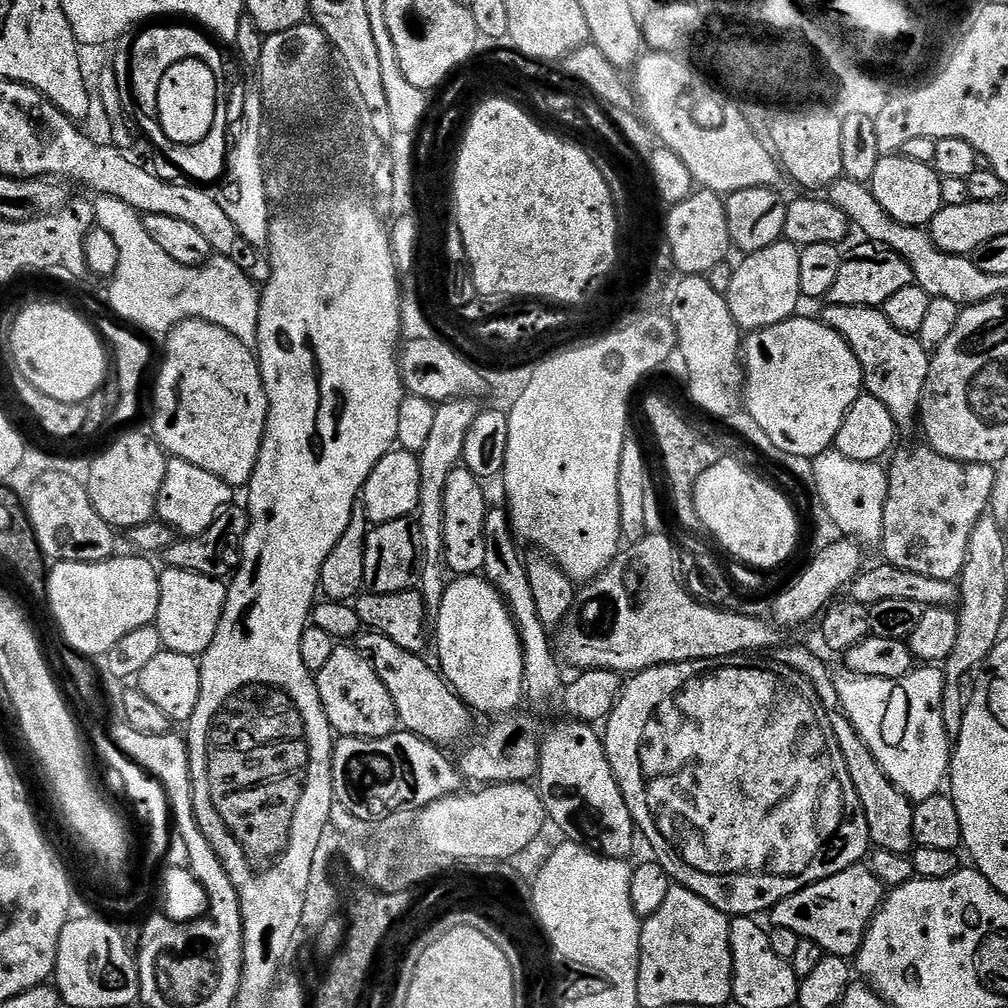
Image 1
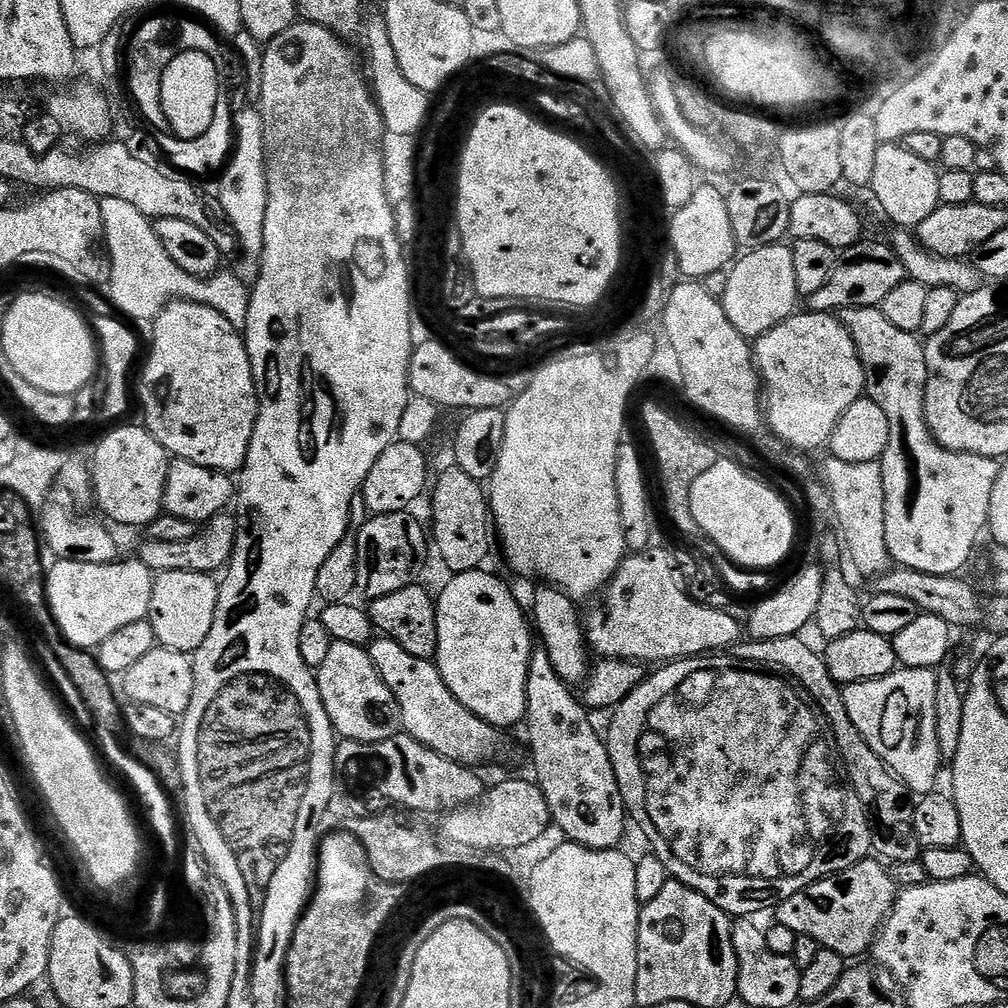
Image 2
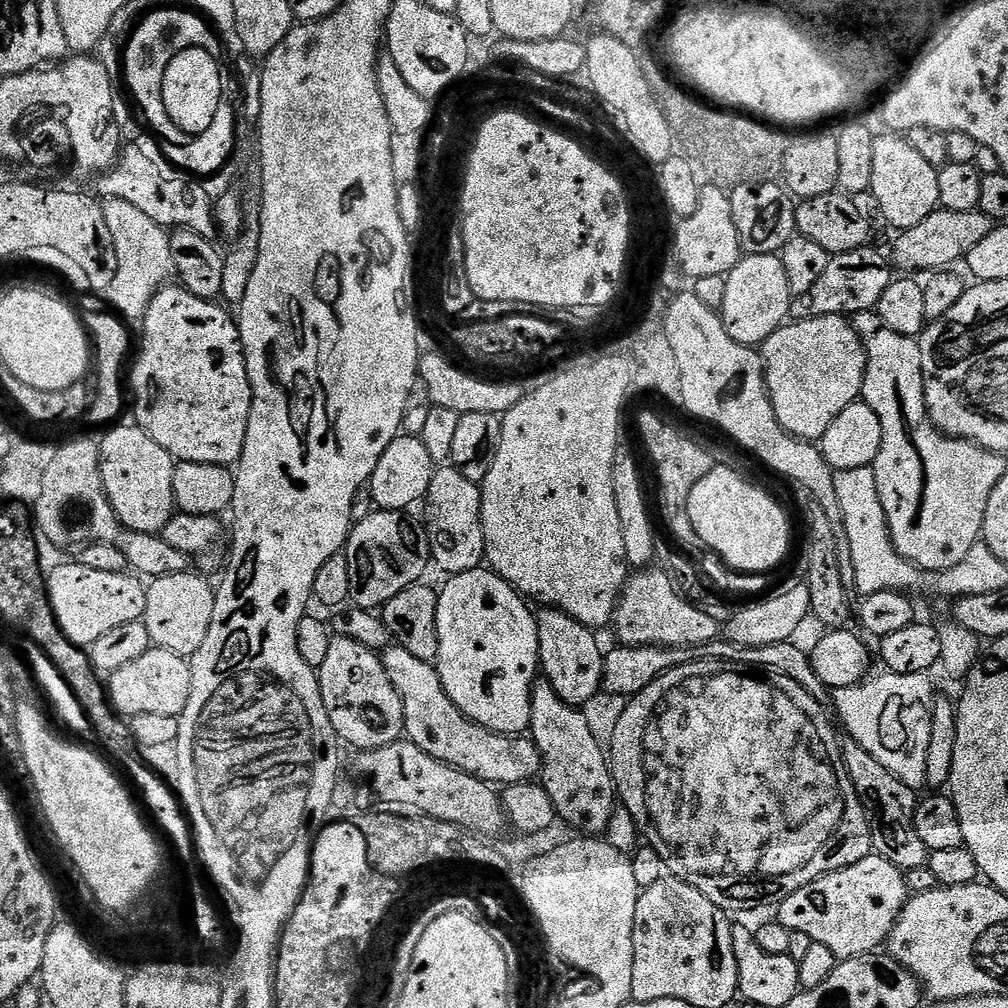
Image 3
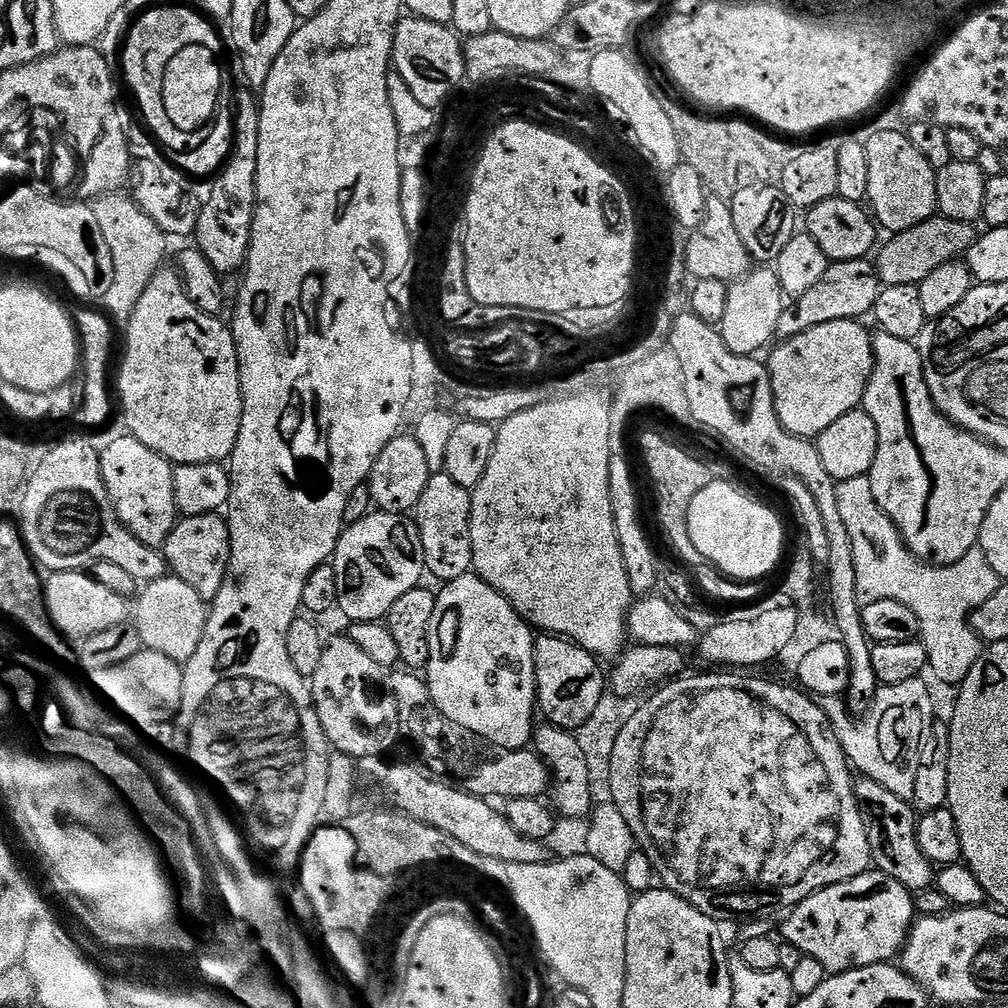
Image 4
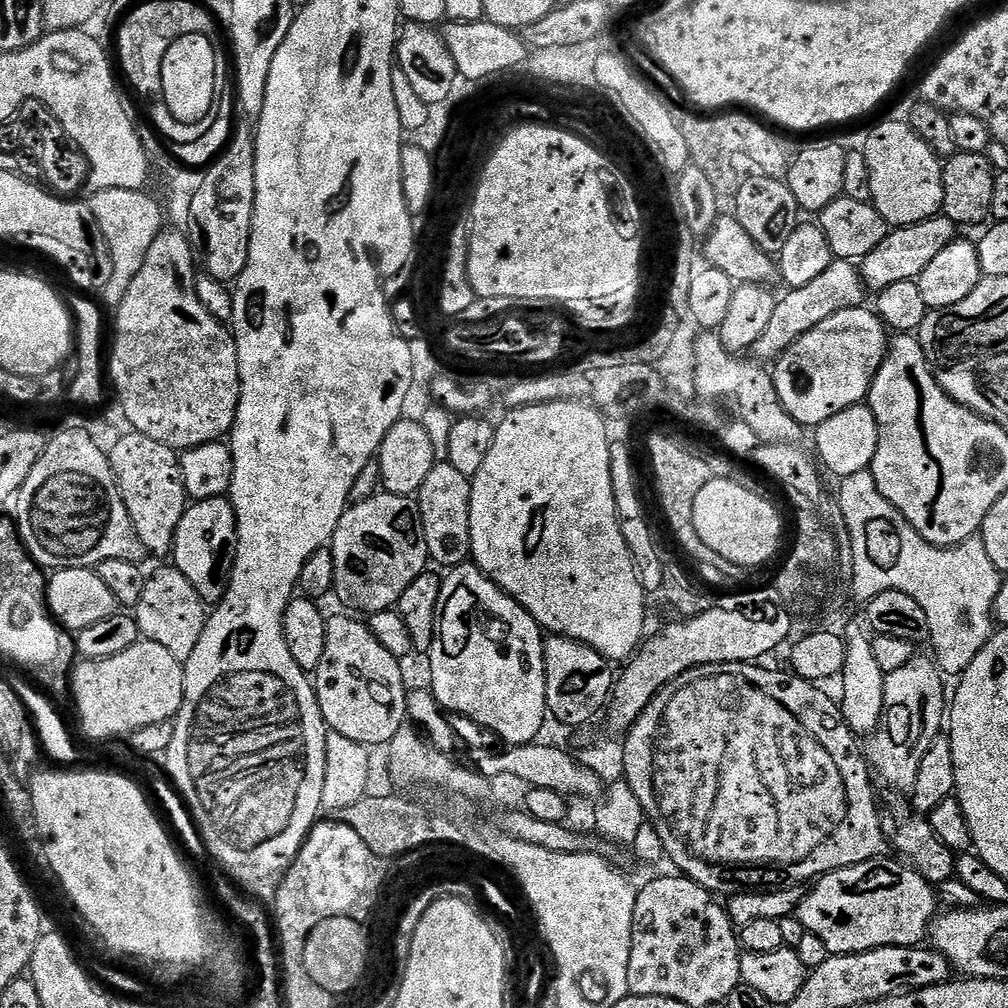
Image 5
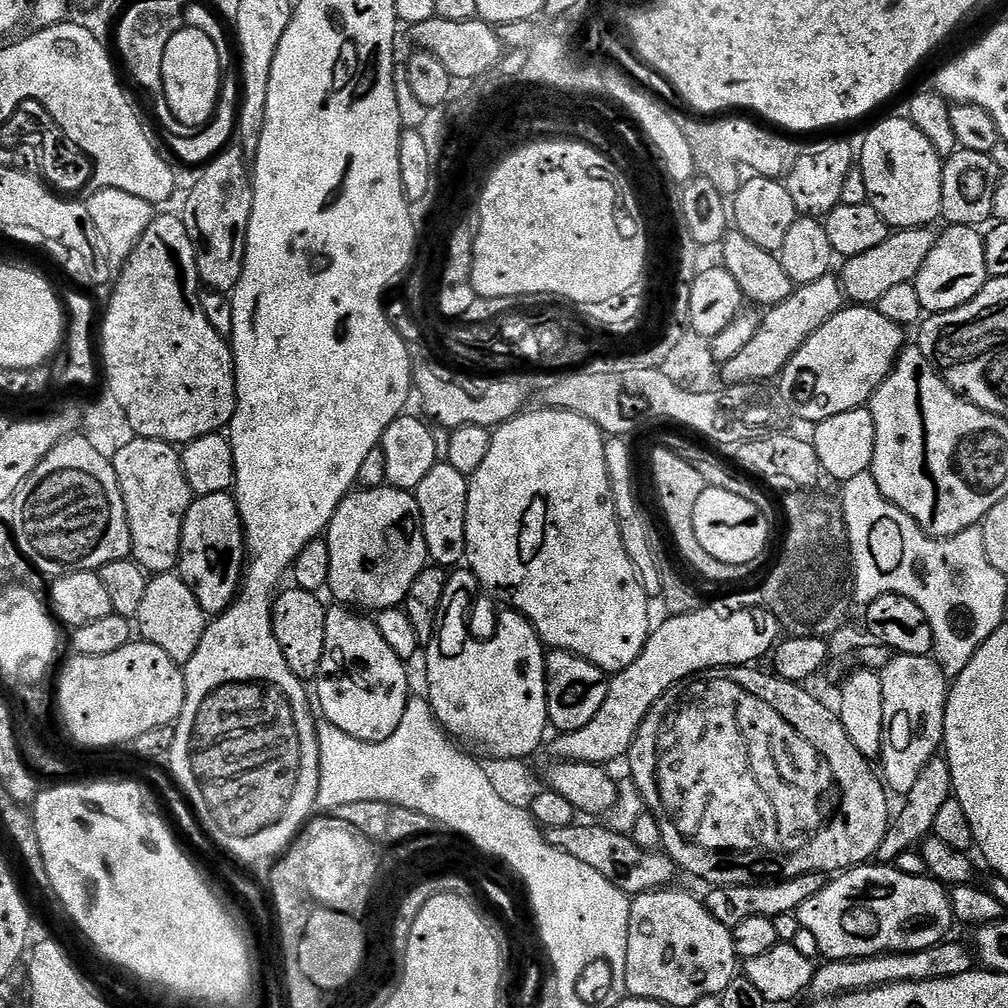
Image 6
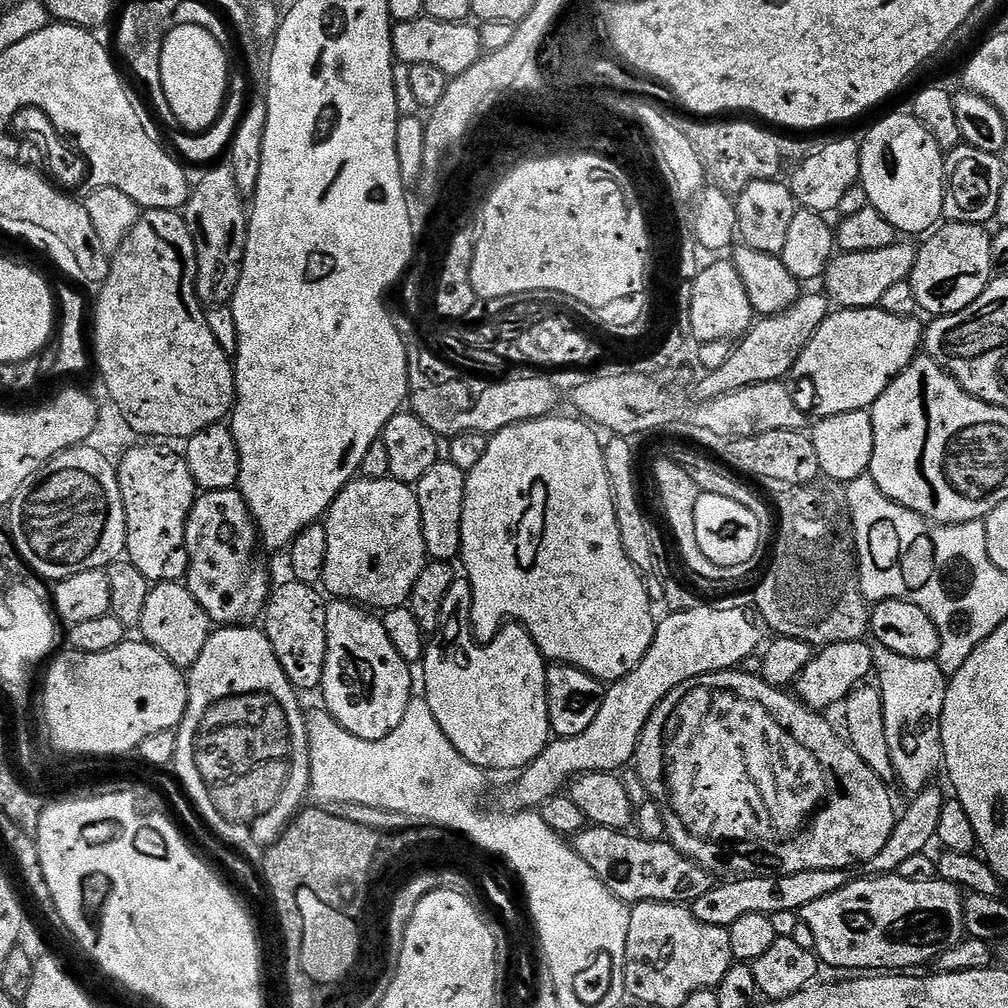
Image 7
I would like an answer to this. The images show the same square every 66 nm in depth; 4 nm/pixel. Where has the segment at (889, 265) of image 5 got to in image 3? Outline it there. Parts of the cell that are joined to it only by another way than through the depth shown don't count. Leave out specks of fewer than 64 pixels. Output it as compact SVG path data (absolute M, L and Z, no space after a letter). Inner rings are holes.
M940 208L931 212L926 218L922 218L922 222L918 222L918 226L903 229L899 233L900 236L896 240L896 260L894 256L894 264L897 269L900 268L904 274L920 274L916 272L924 272L923 274L935 274L941 270L951 269L956 263L963 261L970 254L970 250L974 250L974 246L978 246L978 242L982 242L982 238L986 238L991 234L994 222L986 214L980 211L971 212L970 210L946 210Z

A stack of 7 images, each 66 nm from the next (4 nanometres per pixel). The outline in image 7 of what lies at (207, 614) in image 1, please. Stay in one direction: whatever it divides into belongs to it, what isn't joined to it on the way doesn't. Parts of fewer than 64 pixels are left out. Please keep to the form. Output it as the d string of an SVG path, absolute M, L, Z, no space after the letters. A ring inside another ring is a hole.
M180 582L153 587L150 598L146 598L138 629L139 635L147 643L155 646L161 654L170 658L170 662L174 662L174 666L182 670L191 669L192 664L198 662L198 654L202 654L202 646L206 646L213 631L214 625L206 610L198 606L194 594L190 594L187 586Z

